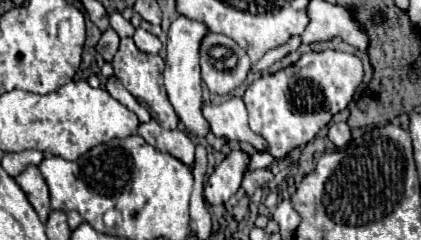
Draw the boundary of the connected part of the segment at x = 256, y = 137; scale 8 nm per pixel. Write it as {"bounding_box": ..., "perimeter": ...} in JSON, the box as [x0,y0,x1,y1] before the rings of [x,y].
{"bounding_box":[202,98,268,150],"perimeter":[[[232,98],[228,102],[222,102],[218,106],[203,104],[202,114],[210,130],[226,140],[238,140],[238,142],[250,142],[258,150],[268,150],[268,142],[260,134],[254,134],[248,126],[248,114],[244,108],[242,98]]]}

